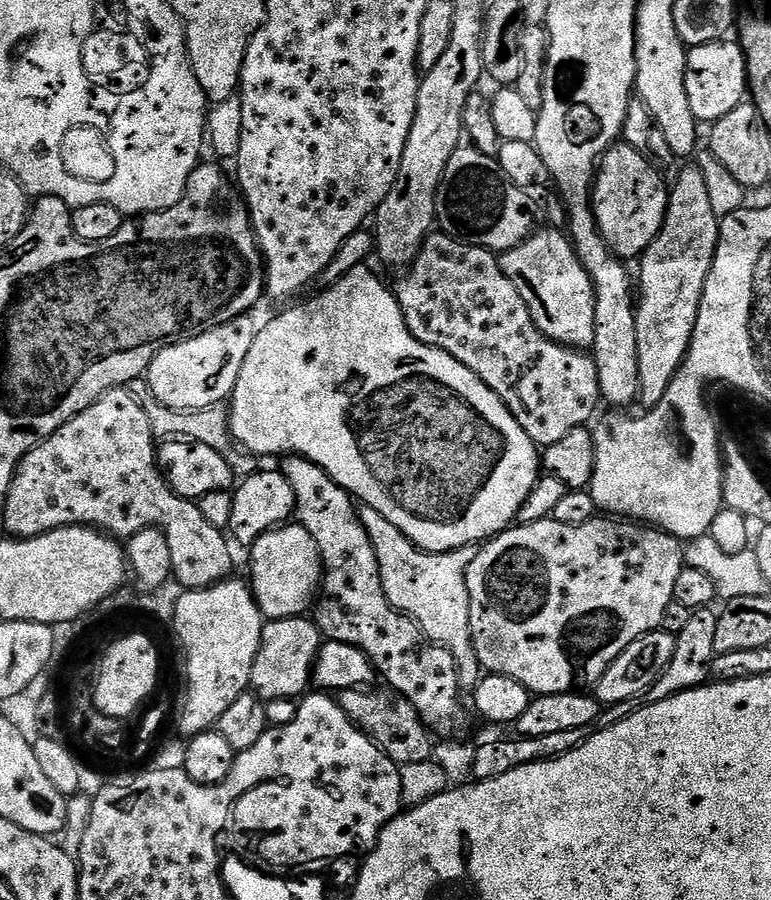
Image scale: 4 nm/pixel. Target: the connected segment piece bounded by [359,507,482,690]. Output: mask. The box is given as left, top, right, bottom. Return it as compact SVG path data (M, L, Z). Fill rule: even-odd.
M361 507L359 514L370 542L376 547L388 605L406 613L433 644L440 644L450 652L456 663L461 689L475 688L482 669L472 645L470 594L464 575L468 573L470 562L474 562L477 549L469 546L453 552L425 552L412 544L398 526L386 522L378 510Z

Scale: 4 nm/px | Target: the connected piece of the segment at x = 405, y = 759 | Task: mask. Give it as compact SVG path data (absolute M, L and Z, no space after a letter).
M363 687L350 688L341 691L338 696L342 710L360 727L360 731L365 732L396 764L403 766L432 760L433 737L420 721L418 710L410 706L407 698L391 690L368 691L372 690L365 690Z

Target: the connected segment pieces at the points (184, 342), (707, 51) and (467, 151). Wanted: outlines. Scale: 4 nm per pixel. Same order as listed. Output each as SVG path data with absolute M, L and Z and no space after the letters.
M248 314L239 316L216 328L177 339L163 348L152 359L146 373L154 398L179 412L195 412L223 405L238 382L238 374L242 371L242 362L246 362L246 354L250 354L250 346L254 346L258 324L252 318Z
M717 42L703 44L697 48L688 48L686 62L686 99L690 101L690 110L694 110L697 122L706 122L711 126L716 121L726 118L730 110L745 103L748 92L748 75L744 51L739 43Z
M461 146L450 158L440 183L436 224L439 231L456 240L497 254L509 252L537 231L534 197L504 176L497 157L487 156L475 146Z

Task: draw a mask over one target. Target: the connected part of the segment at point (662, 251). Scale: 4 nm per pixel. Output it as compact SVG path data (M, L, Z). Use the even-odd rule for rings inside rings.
M698 166L682 168L680 177L673 184L671 181L668 209L660 232L638 260L638 404L644 410L662 402L666 390L670 390L670 382L688 357L706 278L720 241L721 217L716 216L714 206L710 206L710 190L706 190L702 170Z

